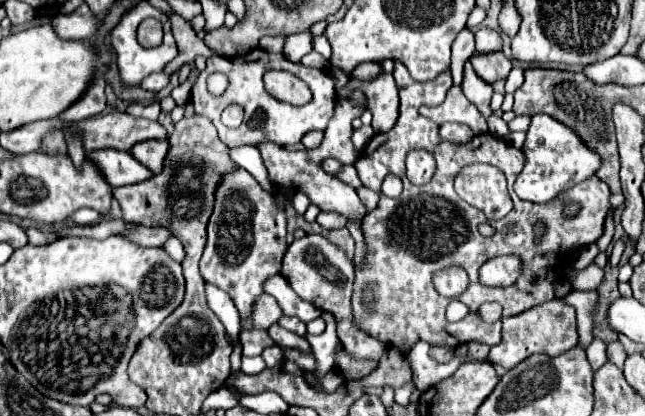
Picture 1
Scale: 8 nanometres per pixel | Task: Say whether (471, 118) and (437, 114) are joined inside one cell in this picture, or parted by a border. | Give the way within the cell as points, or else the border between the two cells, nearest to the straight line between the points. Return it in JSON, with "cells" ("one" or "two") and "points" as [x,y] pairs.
{"cells":"one","points":[[454,117]]}

